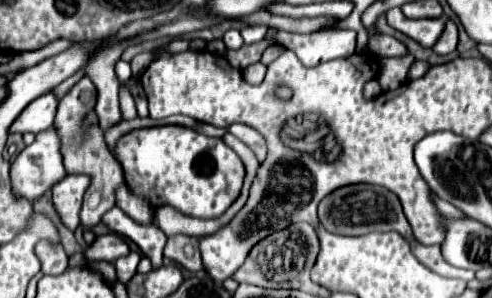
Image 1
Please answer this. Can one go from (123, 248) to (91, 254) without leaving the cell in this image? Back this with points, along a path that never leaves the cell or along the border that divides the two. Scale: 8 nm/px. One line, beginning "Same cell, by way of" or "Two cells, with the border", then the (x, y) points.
Same cell, by way of (107, 251)

